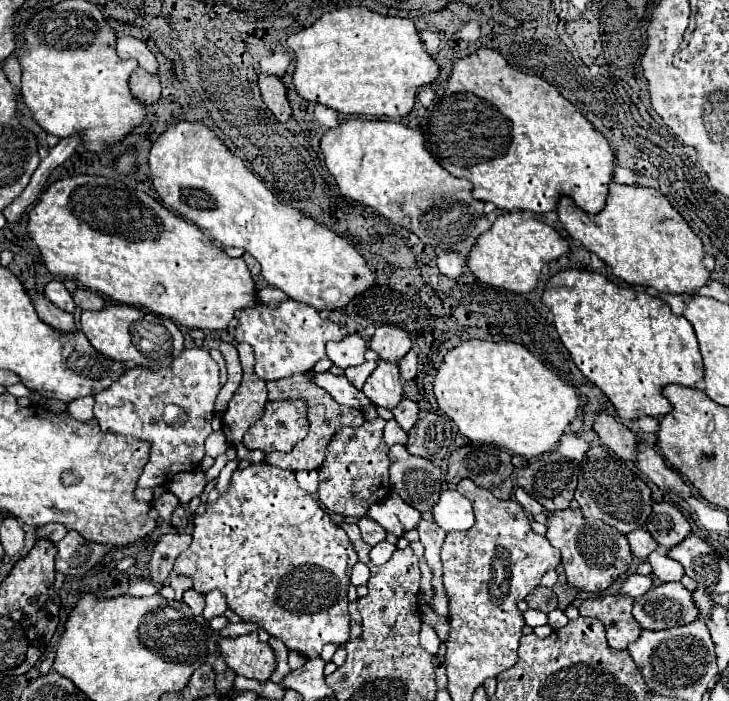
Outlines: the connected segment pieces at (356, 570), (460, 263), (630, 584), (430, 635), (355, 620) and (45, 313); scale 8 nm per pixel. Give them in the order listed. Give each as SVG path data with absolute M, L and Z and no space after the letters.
M357 562L351 570L351 584L353 586L361 586L369 580L369 568L363 562Z
M443 252L437 258L437 266L441 270L441 274L449 276L449 278L457 278L461 274L465 274L467 270L467 256L459 254L459 252Z
M633 574L629 576L625 582L623 582L623 588L619 590L619 594L631 594L633 598L639 598L643 596L649 588L653 588L653 580L651 576L639 576L639 574Z
M423 624L421 626L421 646L431 655L436 655L441 644L441 640L437 636L433 626Z
M351 602L349 610L351 610L351 632L349 632L349 638L359 638L359 634L361 634L361 614L357 610L357 602Z
M37 294L33 298L33 304L37 308L37 314L41 320L45 320L47 324L51 324L53 328L61 330L61 332L73 332L75 330L75 320L73 320L73 314L53 306L51 302L47 302L47 298L43 294Z

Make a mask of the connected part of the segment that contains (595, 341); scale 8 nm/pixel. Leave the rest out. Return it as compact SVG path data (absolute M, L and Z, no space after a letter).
M563 270L547 280L543 302L551 308L559 338L571 352L577 368L585 378L589 378L607 394L623 420L637 420L641 416L665 416L673 410L669 400L663 396L663 388L667 384L693 388L703 380L705 368L693 326L687 322L687 318L673 314L669 304L657 296L635 292L631 288L619 288L597 272Z

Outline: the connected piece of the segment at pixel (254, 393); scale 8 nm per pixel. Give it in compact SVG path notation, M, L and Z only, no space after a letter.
M237 344L241 364L243 364L243 380L233 398L229 400L229 408L223 414L223 432L227 436L227 442L231 446L237 446L243 438L243 434L253 426L255 420L261 418L265 402L267 402L267 388L261 378L257 378L253 366L253 350L247 344Z

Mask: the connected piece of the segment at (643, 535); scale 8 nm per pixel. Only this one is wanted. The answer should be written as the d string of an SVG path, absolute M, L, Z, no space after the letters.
M637 528L637 530L629 532L627 538L631 544L631 552L637 558L647 558L657 548L657 542L651 538L651 534L645 528Z

